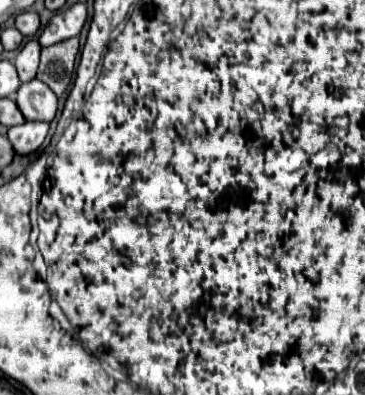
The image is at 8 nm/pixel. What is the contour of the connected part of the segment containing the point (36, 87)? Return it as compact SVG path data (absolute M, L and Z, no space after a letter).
M34 79L22 83L16 93L16 105L28 121L46 121L50 123L56 117L58 99L42 81Z

